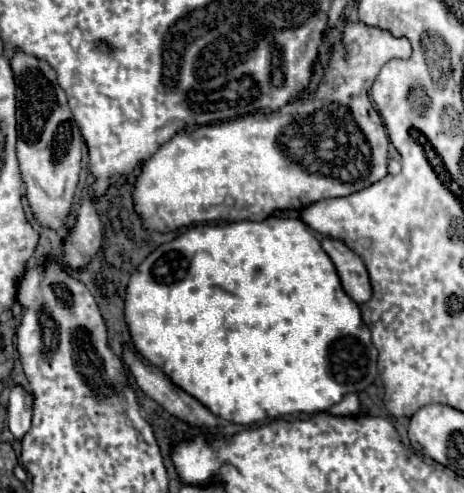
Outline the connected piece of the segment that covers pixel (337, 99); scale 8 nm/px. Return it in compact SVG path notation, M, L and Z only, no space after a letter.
M348 21L342 39L330 49L326 75L312 95L294 99L272 113L258 111L234 121L202 125L190 133L182 131L164 143L144 163L134 187L136 211L142 215L144 225L156 231L174 231L188 227L190 223L262 221L274 211L302 211L316 201L344 197L380 181L388 173L388 137L380 115L366 97L366 91L372 87L386 61L392 57L408 59L410 51L408 39L394 39L388 31L368 27L360 21Z

